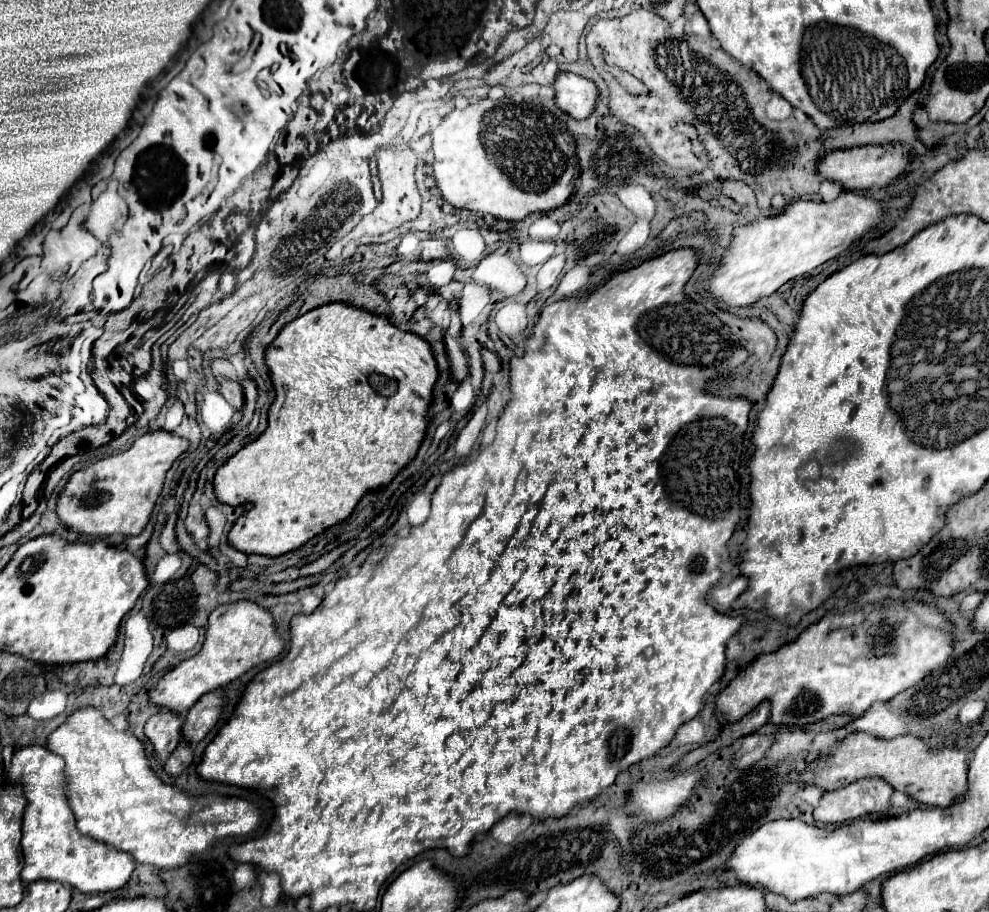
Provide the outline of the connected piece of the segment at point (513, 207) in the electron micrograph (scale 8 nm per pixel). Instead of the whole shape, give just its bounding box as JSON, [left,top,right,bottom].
[431,90,579,222]

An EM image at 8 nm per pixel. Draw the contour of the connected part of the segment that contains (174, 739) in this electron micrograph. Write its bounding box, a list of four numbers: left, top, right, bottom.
[145,710,183,760]

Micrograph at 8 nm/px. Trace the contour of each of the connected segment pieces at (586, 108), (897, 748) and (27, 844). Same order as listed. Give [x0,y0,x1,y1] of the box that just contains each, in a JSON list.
[[555,72,599,120],[797,732,969,808],[7,746,135,894]]

